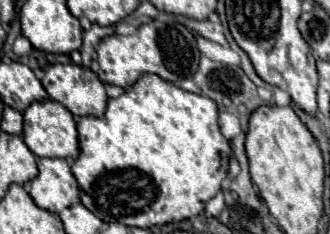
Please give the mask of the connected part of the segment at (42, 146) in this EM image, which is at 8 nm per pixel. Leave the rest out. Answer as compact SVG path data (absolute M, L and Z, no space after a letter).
M55 100L35 102L25 112L23 124L23 140L29 150L39 158L77 158L79 156L79 138L77 138L77 124L73 114Z

